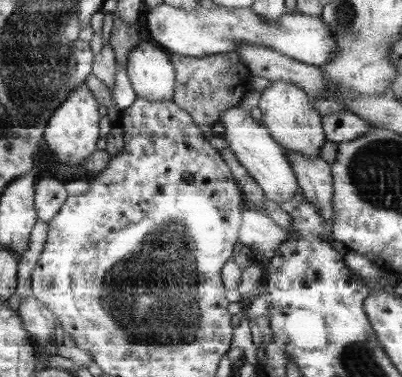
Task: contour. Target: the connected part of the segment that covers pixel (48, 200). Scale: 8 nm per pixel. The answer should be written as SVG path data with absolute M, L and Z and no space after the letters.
M39 171L39 176L36 181L36 208L39 220L51 223L59 211L61 211L63 205L65 205L68 197L65 184L61 180L51 177L51 175L41 175Z

